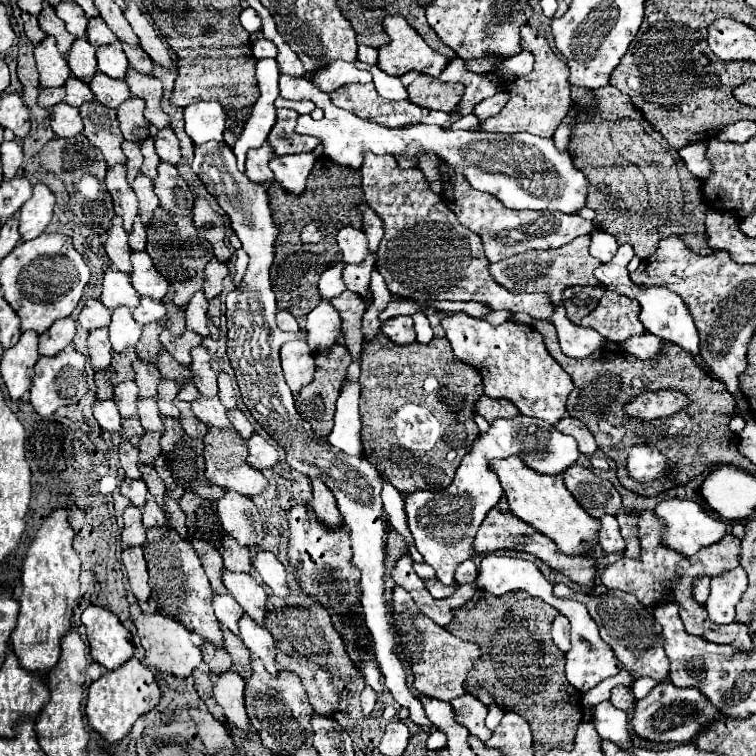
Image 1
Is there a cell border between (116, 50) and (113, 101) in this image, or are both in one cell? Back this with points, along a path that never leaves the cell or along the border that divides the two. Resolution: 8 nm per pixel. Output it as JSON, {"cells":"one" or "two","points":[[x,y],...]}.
{"cells":"two","points":[[97,70],[102,71],[102,73],[105,73],[108,77],[124,80]]}

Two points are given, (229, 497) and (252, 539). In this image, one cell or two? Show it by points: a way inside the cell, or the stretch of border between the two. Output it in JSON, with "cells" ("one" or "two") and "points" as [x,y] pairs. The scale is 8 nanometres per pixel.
{"cells":"one","points":[[238,518]]}

